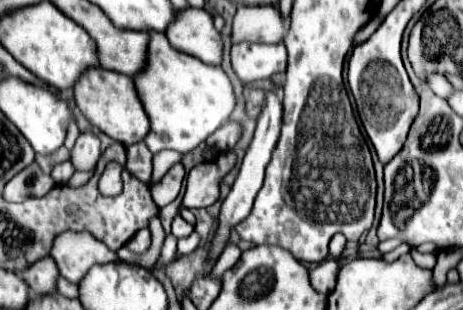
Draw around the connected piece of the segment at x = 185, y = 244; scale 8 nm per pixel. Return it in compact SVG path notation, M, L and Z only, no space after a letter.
M194 231L192 235L186 239L178 239L178 255L180 257L188 257L194 253L194 249L200 245L200 235Z

